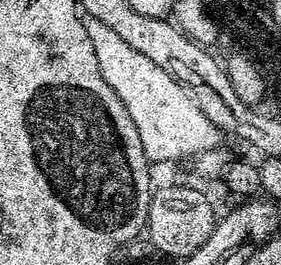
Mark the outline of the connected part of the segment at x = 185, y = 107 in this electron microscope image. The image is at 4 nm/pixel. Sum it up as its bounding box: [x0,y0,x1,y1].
[84,19,222,149]

